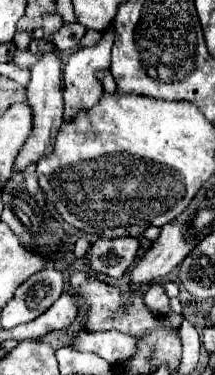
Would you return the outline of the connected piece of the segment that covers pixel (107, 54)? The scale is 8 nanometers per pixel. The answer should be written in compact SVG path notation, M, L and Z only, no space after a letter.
M113 28L105 30L105 36L101 38L99 44L95 44L91 48L79 48L79 50L75 50L69 56L69 60L67 60L65 68L63 68L63 102L65 102L63 120L65 122L75 118L81 110L93 108L99 102L99 98L103 96L101 82L95 78L95 70L109 68L109 62L111 62L111 42L113 42Z

